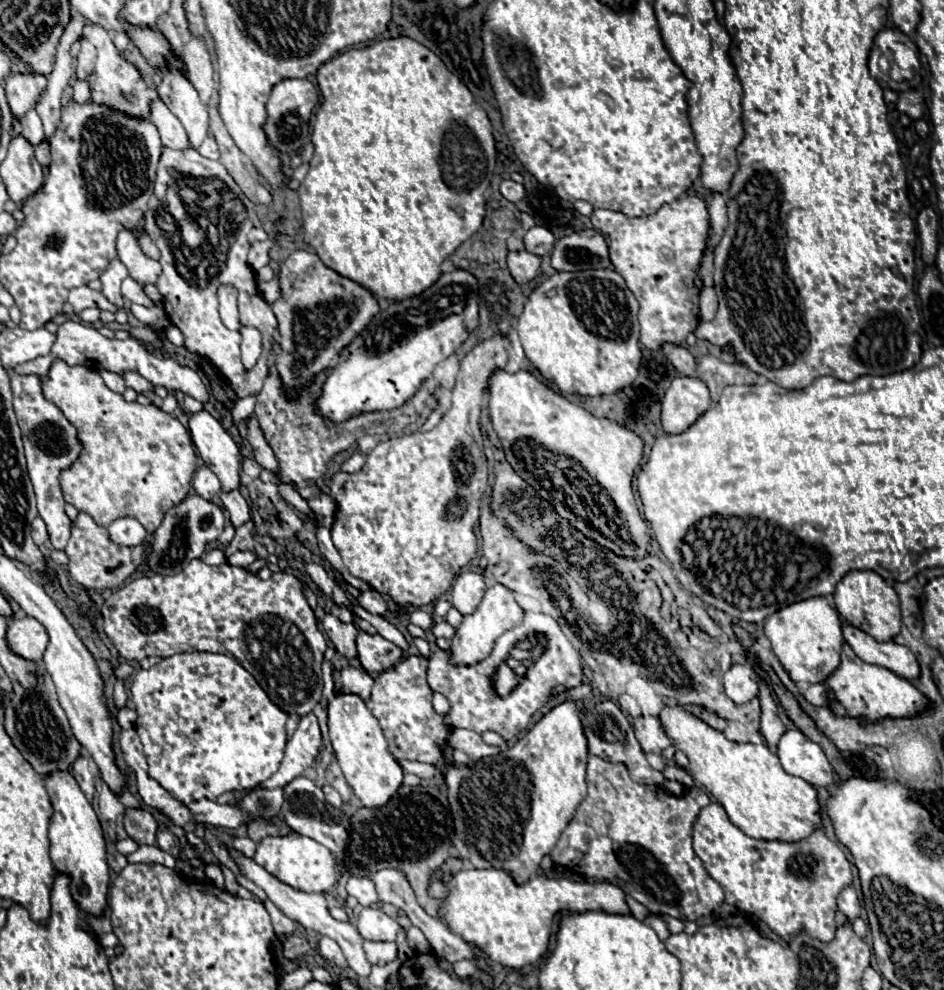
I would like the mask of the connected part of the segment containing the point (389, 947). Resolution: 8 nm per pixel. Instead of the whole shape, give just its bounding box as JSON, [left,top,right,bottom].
[364,941,396,965]

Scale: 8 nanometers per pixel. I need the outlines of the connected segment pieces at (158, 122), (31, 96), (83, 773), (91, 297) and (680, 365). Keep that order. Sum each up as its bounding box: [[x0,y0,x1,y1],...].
[[150,99,190,149],[4,73,48,115],[72,757,94,801],[70,287,116,311],[660,345,696,375]]

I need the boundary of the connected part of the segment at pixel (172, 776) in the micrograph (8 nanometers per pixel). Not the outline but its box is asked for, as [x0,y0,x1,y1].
[132,651,288,803]

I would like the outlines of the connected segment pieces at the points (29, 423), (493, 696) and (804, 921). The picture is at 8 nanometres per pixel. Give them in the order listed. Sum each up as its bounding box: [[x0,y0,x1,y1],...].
[[8,367,82,549],[428,615,584,741],[692,803,852,941]]

